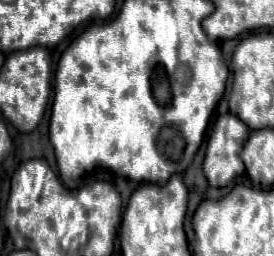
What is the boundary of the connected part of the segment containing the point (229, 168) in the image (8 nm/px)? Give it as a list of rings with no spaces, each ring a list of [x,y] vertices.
[[[224,114],[216,120],[206,144],[204,158],[204,174],[210,186],[228,186],[244,172],[244,164],[240,164],[238,154],[248,134],[250,128],[234,114]]]

